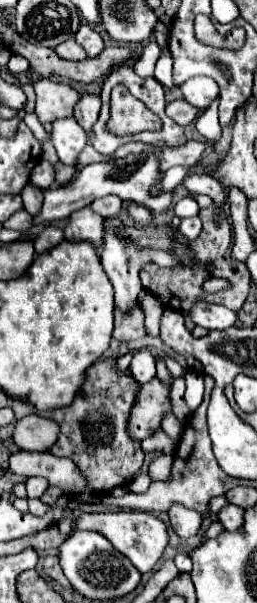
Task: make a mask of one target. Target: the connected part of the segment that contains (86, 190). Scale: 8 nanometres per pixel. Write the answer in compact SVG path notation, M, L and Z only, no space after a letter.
M148 144L152 148L152 152L142 152L138 156L126 156L126 158L118 158L112 164L110 162L100 162L100 164L88 164L82 168L82 172L68 184L62 188L46 188L42 190L44 194L44 206L42 212L34 218L34 224L40 224L44 220L62 220L68 218L72 212L92 204L96 198L114 194L120 196L126 202L138 202L138 204L146 204L150 208L152 196L150 196L150 188L158 182L162 170L160 170L160 160L158 160L158 152L166 150L166 144Z

